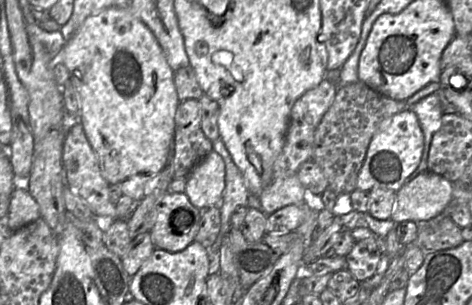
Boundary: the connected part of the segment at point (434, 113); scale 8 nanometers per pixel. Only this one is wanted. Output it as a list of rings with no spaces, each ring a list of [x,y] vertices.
[[[432,93],[408,108],[410,108],[418,118],[424,134],[424,149],[419,166],[407,178],[407,182],[412,180],[419,173],[427,171],[427,159],[432,136],[439,130],[444,114],[438,93]]]

